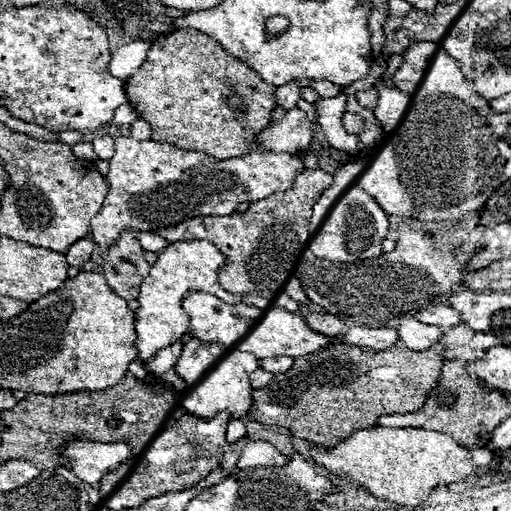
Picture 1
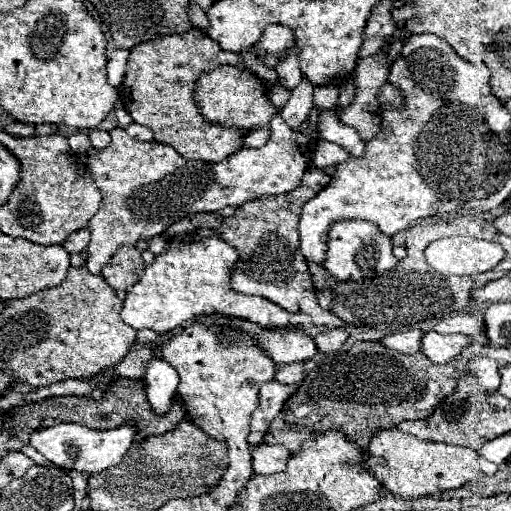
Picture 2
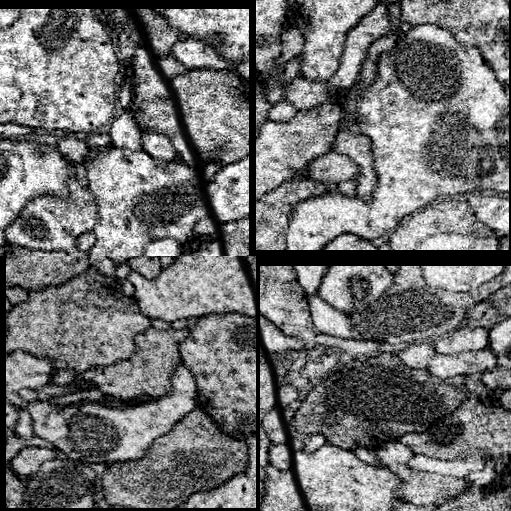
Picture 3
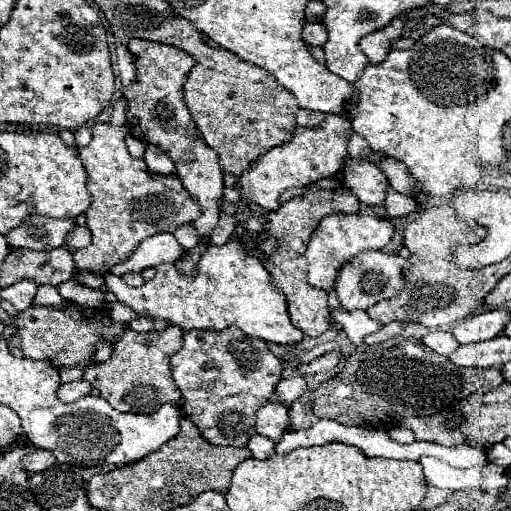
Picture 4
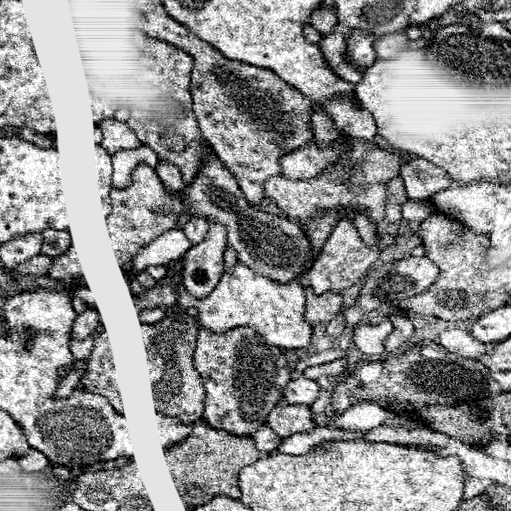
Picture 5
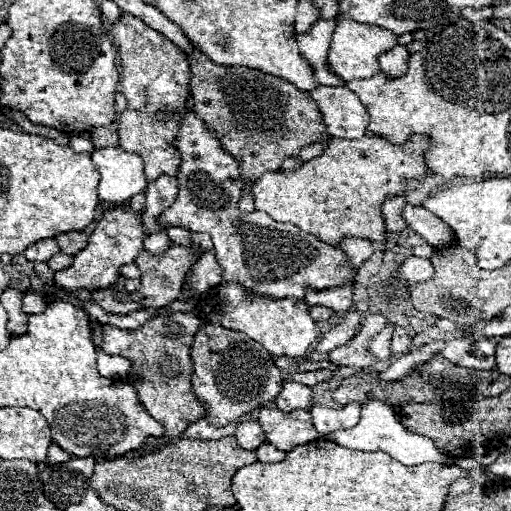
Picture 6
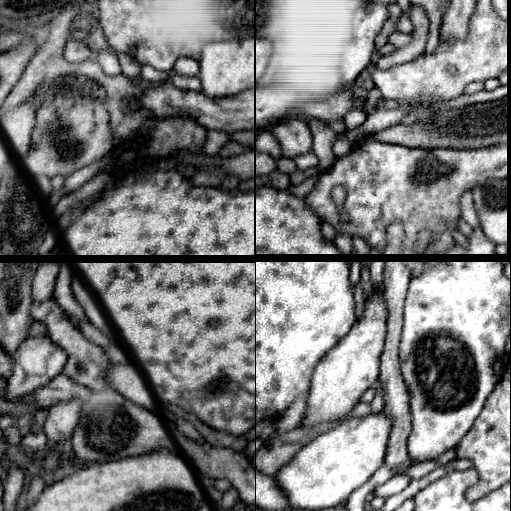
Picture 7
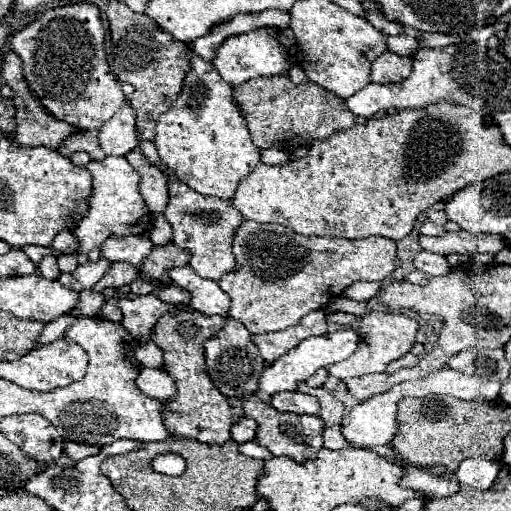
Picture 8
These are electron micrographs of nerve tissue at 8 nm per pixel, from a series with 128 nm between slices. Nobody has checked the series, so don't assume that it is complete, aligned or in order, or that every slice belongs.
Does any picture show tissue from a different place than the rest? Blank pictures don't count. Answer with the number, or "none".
7

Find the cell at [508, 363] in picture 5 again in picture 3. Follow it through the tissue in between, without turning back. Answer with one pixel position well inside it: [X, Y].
[446, 367]

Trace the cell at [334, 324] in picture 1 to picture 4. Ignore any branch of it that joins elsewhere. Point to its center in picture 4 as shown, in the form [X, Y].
[324, 364]

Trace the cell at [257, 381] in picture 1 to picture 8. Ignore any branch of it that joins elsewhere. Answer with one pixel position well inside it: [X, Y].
[300, 437]

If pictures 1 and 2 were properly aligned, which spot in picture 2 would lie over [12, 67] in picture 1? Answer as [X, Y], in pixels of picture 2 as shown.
[6, 63]

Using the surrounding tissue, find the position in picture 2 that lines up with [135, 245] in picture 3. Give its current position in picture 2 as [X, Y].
[132, 241]

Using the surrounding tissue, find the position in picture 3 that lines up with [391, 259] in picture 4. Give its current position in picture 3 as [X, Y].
[383, 274]

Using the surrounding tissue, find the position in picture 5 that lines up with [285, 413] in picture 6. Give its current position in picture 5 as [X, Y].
[295, 411]

